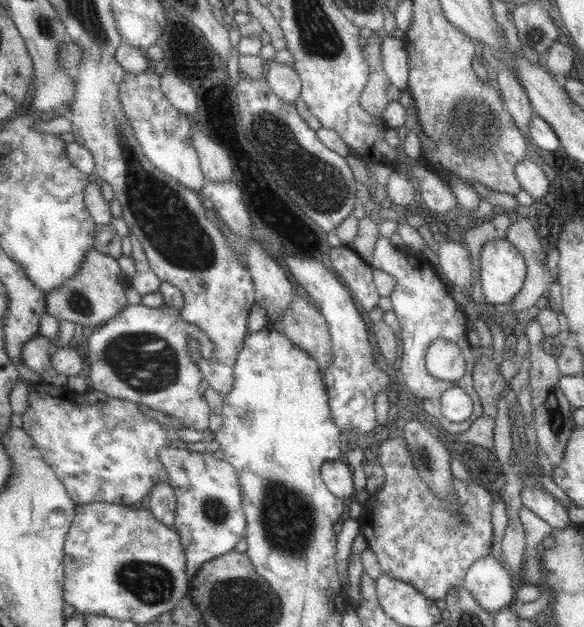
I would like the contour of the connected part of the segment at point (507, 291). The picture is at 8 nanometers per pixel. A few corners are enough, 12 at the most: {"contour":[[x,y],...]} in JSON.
{"contour":[[506,239],[482,244],[476,263],[486,303],[520,292],[527,267]]}

